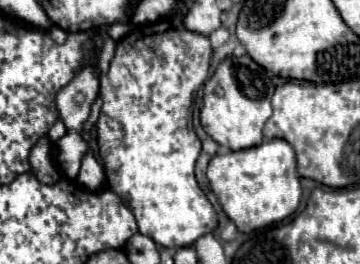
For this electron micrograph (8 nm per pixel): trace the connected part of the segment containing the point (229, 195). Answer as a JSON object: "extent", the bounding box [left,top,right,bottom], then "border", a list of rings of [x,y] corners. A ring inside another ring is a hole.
{"extent":[206,139,302,233],"border":[[[270,139],[266,143],[260,143],[260,145],[248,147],[248,149],[240,149],[240,151],[216,153],[208,163],[206,175],[208,175],[210,187],[212,187],[214,195],[218,197],[218,203],[222,205],[224,213],[236,223],[238,231],[244,231],[244,233],[268,227],[272,223],[278,223],[278,221],[290,217],[298,209],[300,197],[302,197],[300,177],[296,171],[296,155],[294,155],[294,149],[284,139]]]}

